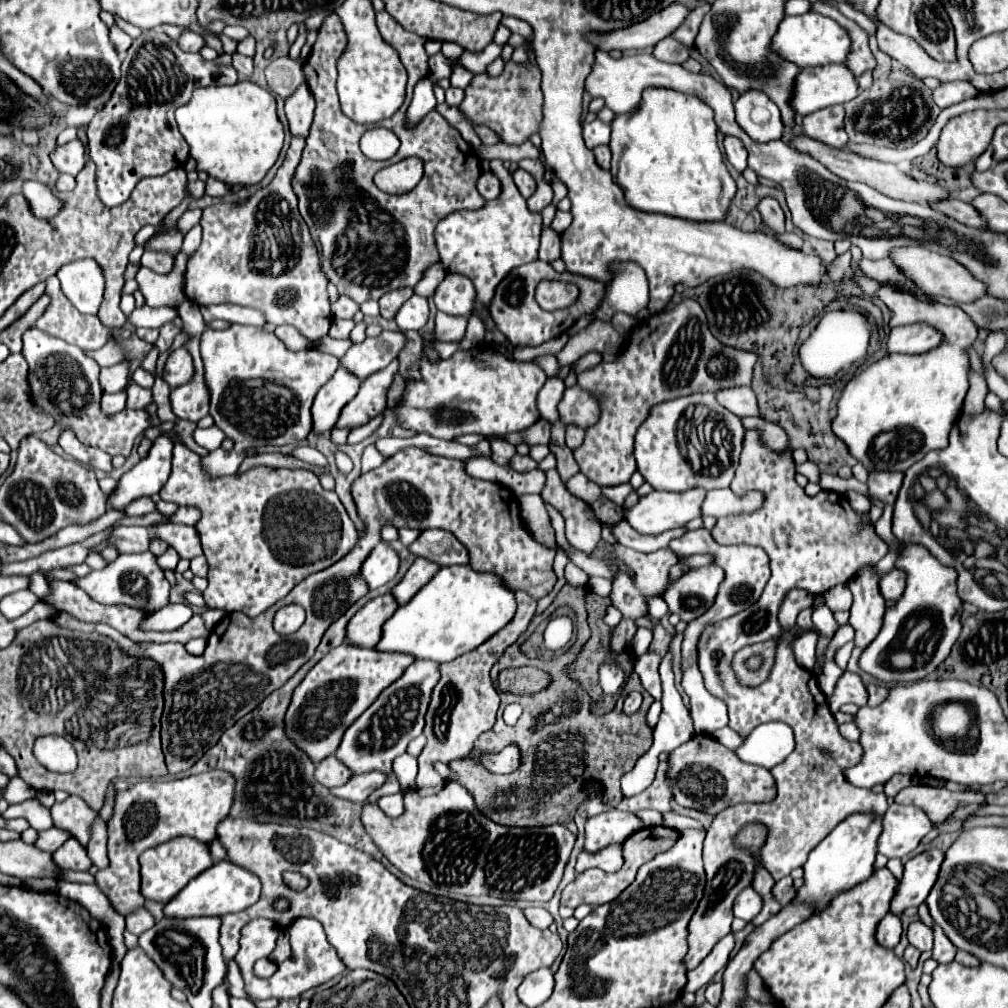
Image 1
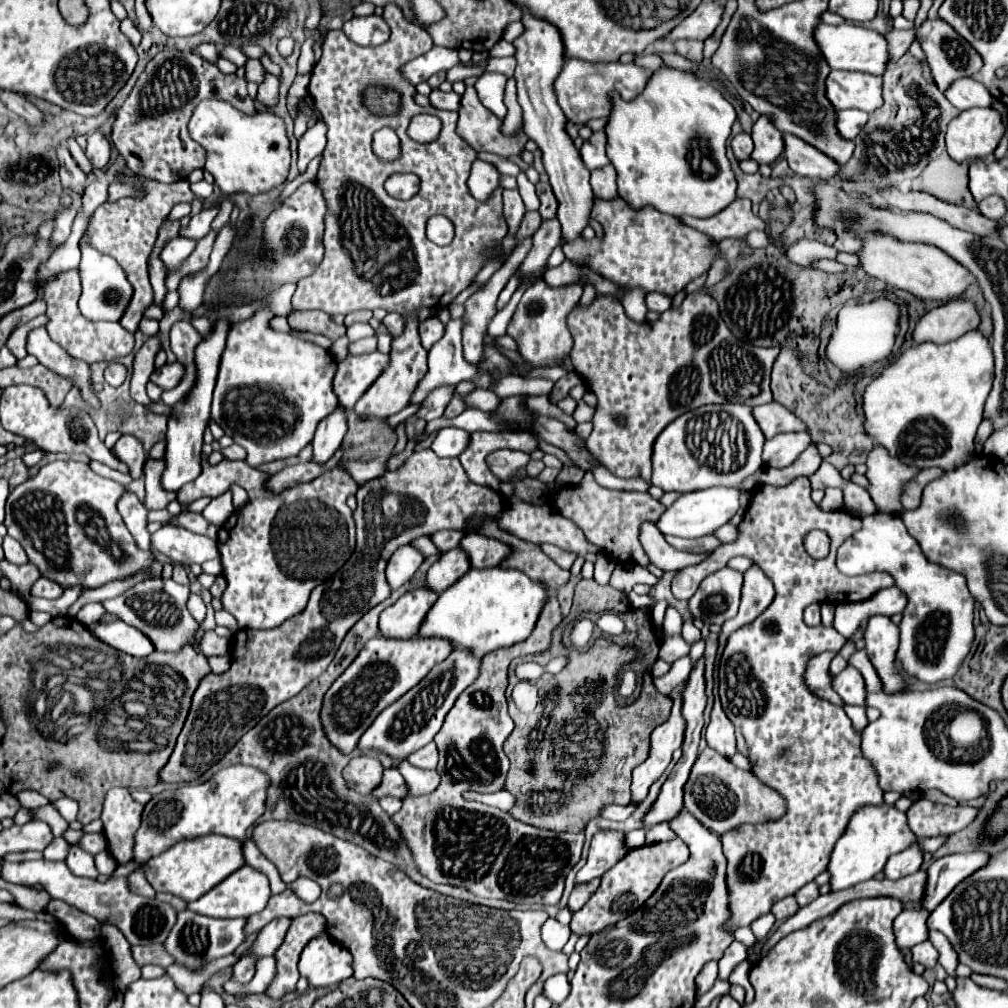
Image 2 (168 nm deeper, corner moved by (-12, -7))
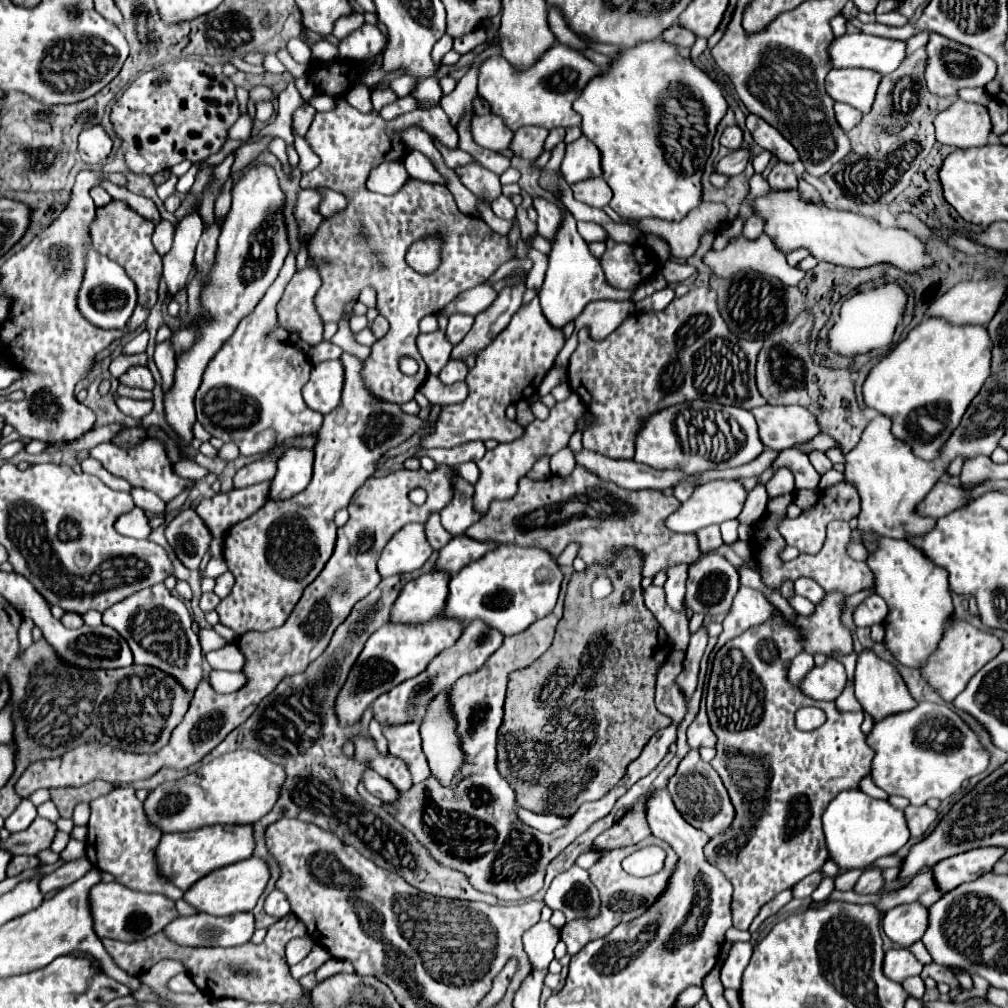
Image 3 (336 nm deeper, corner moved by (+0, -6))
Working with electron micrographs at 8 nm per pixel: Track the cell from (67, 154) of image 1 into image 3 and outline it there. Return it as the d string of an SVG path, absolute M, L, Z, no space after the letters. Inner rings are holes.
M93 126L79 136L79 156L85 164L101 164L111 154L113 140L103 126Z

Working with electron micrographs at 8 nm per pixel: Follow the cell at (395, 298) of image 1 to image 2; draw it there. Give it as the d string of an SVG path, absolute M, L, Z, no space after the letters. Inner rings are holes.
M387 313L387 317L383 319L383 325L389 329L389 333L391 333L393 337L397 337L397 335L403 333L405 317L401 317L399 313Z

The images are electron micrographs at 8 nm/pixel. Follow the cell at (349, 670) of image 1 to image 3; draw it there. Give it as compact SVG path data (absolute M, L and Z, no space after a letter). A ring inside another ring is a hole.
M435 616L431 622L421 624L397 624L389 622L379 628L365 644L361 656L357 658L343 690L337 696L335 712L343 726L355 724L367 706L371 706L381 694L389 692L393 686L401 684L423 672L427 664L445 648L451 648L463 632L461 620L453 620L447 616Z

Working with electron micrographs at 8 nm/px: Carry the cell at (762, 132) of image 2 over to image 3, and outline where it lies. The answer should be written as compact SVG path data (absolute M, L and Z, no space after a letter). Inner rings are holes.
M733 150L729 152L725 158L721 158L713 172L719 172L719 174L725 174L725 176L735 176L735 174L741 174L745 170L745 164L749 160L749 152L747 150Z

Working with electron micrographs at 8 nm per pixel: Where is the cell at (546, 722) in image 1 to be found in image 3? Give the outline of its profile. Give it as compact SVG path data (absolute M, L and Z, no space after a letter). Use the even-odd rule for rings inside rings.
M629 550L629 564L623 562L623 556L627 552L621 552L609 568L605 564L591 564L583 572L573 572L565 596L565 614L557 624L551 648L531 666L509 676L505 718L497 740L497 768L513 786L517 802L525 810L573 816L583 802L603 798L625 776L627 766L641 754L647 740L671 724L669 716L657 712L653 696L655 674L667 662L673 642L643 604L641 556ZM599 574L607 574L615 582L615 590L607 598L595 600L591 596L591 582ZM625 588L635 590L633 602L627 606L619 604Z

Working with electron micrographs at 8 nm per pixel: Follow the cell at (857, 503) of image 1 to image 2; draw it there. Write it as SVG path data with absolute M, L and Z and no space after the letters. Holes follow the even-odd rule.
M867 515L861 531L853 533L839 547L837 569L845 575L887 571L895 577L895 585L907 593L909 603L903 611L903 621L899 623L901 643L897 661L909 677L923 683L939 683L951 679L959 671L975 639L975 599L969 593L965 577L925 559L921 547L907 533L899 517Z

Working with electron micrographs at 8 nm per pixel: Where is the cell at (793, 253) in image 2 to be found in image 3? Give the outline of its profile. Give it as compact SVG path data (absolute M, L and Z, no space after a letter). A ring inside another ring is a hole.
M761 234L757 240L747 240L745 236L735 236L729 240L729 244L723 248L723 250L709 250L705 256L703 256L703 262L715 272L715 276L719 278L725 278L725 276L735 276L737 272L743 272L743 270L755 270L755 272L761 272L761 274L767 274L767 276L773 276L777 280L781 280L785 286L797 285L805 276L805 272L799 268L793 268L787 264L785 260L785 254L781 254L775 244L769 240L767 234Z

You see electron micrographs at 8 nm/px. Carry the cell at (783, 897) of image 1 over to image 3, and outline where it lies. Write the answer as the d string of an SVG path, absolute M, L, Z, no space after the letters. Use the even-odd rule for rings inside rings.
M813 872L807 878L803 878L795 888L793 888L793 896L795 898L807 898L813 894L813 890L821 884L823 880L823 872Z

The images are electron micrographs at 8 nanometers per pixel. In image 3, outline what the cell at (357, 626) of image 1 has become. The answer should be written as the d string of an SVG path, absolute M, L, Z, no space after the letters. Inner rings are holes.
M433 570L405 584L401 596L393 604L391 620L403 624L419 624L441 614L449 596L449 580L451 576L447 572Z

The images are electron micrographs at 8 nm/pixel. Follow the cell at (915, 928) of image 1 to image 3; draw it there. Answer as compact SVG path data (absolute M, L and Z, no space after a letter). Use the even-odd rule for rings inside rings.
M893 948L885 952L883 958L883 974L893 982L903 982L909 976L921 974L923 966L915 960L915 956L907 948Z

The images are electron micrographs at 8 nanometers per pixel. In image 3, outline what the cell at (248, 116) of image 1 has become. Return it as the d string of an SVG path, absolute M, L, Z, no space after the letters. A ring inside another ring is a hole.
M187 214L175 230L173 248L169 250L169 254L163 256L163 280L167 282L171 296L175 296L179 290L187 286L187 278L193 266L195 246L199 242L201 232L203 232L203 222L199 216L193 214Z

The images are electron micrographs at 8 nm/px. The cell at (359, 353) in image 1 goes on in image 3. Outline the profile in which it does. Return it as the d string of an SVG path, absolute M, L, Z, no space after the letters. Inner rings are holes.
M329 360L313 366L311 378L303 388L303 400L319 414L329 414L341 400L343 366L339 360Z

